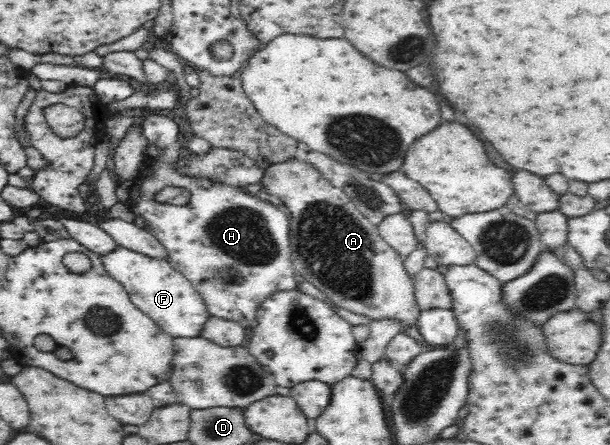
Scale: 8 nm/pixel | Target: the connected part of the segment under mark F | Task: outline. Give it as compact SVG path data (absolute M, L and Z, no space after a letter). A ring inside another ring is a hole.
M120 245L118 249L104 254L102 261L110 276L124 285L132 303L142 313L146 313L162 333L170 335L172 339L202 336L202 329L210 319L210 313L206 311L206 305L192 287L192 283L182 273L172 269L169 261L153 258Z

